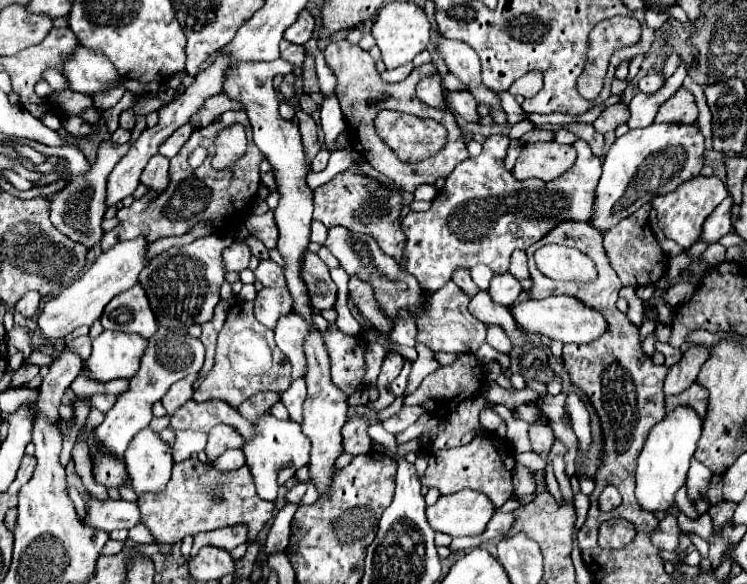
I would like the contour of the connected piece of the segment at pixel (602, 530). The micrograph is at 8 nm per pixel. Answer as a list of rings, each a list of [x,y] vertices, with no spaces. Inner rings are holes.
[[[612,518],[600,524],[598,528],[598,546],[618,550],[630,544],[634,538],[634,526],[624,518]]]

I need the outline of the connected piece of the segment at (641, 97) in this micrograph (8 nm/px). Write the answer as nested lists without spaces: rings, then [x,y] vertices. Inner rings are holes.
[[[680,66],[664,82],[664,86],[658,92],[654,92],[654,94],[636,94],[632,98],[632,102],[628,104],[628,110],[630,110],[628,128],[646,128],[646,126],[650,126],[656,118],[656,112],[658,112],[660,104],[664,104],[682,86],[684,78],[686,78],[686,68]]]

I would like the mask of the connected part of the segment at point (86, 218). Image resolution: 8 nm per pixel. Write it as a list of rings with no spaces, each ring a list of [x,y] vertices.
[[[104,140],[96,152],[96,160],[92,162],[90,170],[86,174],[76,174],[72,180],[52,194],[50,200],[50,222],[66,234],[70,240],[84,244],[88,250],[92,250],[100,238],[102,238],[102,218],[104,218],[104,198],[106,198],[106,176],[112,172],[116,162],[128,152],[130,144],[114,146],[112,140]]]

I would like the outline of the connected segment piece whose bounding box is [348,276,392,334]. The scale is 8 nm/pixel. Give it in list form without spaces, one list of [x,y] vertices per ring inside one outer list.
[[[350,276],[348,290],[350,290],[350,298],[354,300],[354,306],[376,326],[376,330],[380,330],[382,334],[390,334],[392,320],[382,312],[378,300],[374,298],[374,288],[370,284],[362,282],[360,278],[358,278],[358,282],[354,282],[354,278]]]

